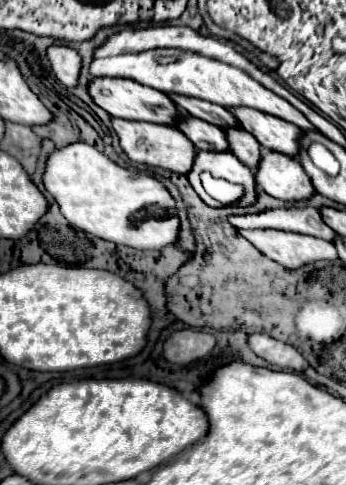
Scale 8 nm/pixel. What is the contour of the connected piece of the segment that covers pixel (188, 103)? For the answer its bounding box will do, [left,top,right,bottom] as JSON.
[170,95,240,129]

